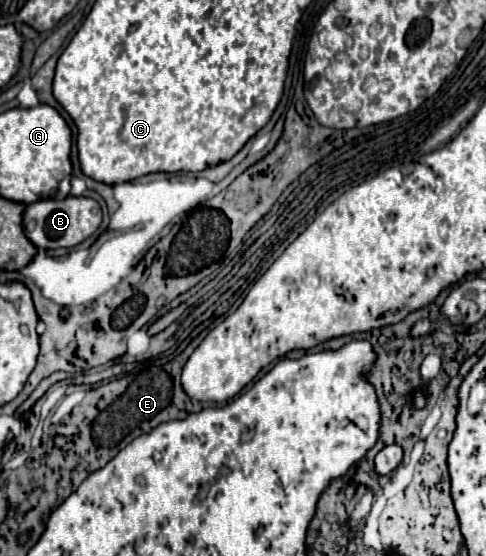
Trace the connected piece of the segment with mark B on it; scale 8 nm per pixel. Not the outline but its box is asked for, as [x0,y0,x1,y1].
[23,197,101,249]

